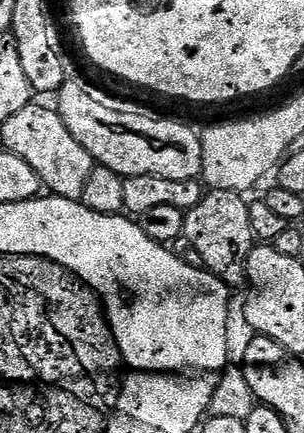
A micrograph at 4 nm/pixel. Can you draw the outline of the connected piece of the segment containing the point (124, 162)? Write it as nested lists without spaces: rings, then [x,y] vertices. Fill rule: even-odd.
[[[66,81],[61,90],[56,92],[55,109],[61,115],[63,125],[71,129],[71,137],[91,153],[94,164],[111,169],[117,175],[128,177],[130,175],[154,175],[167,177],[171,181],[187,181],[197,179],[203,165],[203,149],[201,136],[192,131],[185,123],[177,119],[156,119],[153,115],[140,115],[137,111],[116,111],[108,107],[101,99],[96,99],[81,83]]]

